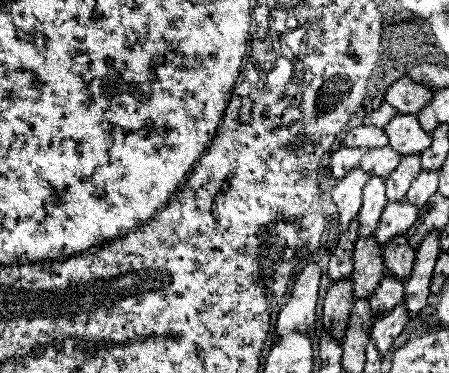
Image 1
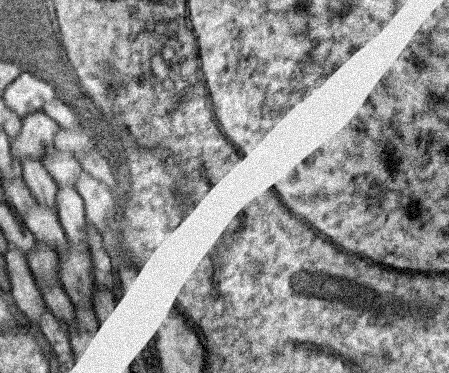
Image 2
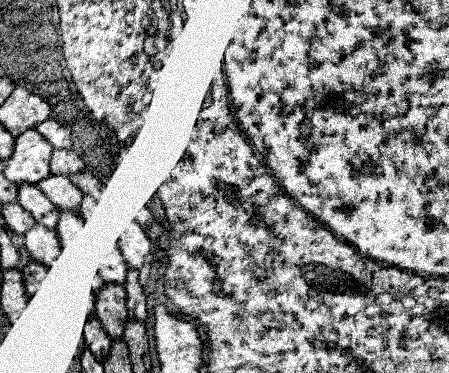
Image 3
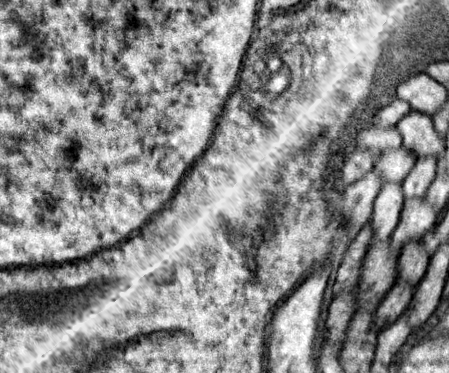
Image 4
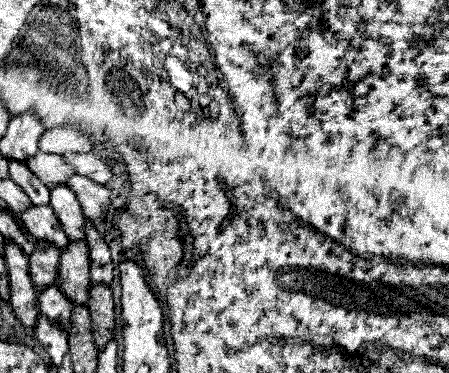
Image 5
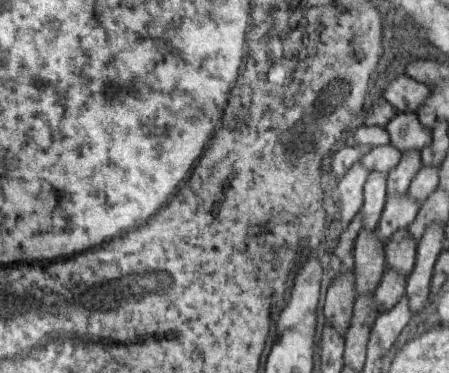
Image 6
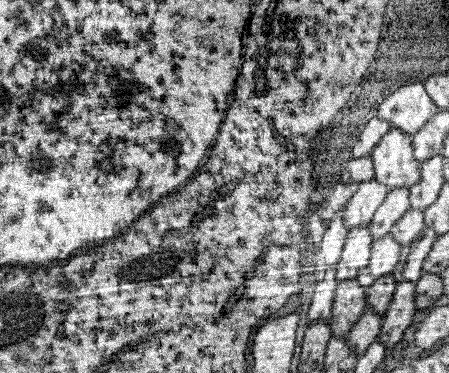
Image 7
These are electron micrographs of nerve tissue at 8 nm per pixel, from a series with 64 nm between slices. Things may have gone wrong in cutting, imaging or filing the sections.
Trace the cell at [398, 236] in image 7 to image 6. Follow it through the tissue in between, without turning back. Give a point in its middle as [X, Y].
[428, 178]

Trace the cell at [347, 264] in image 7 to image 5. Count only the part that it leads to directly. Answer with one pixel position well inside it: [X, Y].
[66, 208]

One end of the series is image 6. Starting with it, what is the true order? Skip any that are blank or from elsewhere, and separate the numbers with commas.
6, 1, 5, 4, 2, 3, 7

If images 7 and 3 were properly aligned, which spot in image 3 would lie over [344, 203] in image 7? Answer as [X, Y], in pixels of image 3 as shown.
[89, 199]

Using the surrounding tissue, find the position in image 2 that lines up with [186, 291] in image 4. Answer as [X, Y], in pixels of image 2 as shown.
[280, 303]

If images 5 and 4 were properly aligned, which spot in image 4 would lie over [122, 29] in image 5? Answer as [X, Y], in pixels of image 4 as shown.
[333, 43]

